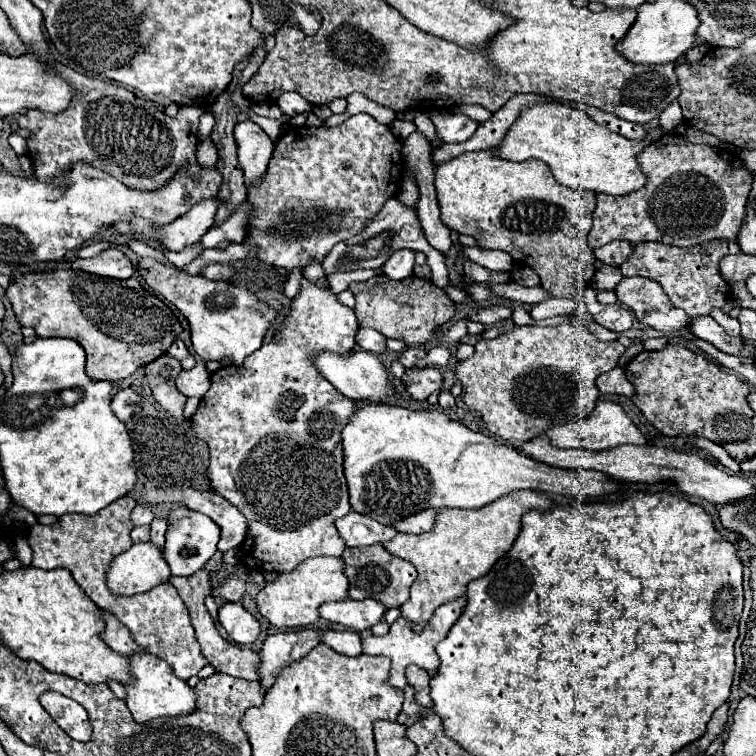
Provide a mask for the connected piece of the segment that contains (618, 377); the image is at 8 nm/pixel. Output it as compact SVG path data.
M615 368L607 374L601 374L597 378L597 388L603 392L603 394L623 394L623 396L629 396L633 398L635 396L635 390L633 386L629 384L625 372L621 368Z

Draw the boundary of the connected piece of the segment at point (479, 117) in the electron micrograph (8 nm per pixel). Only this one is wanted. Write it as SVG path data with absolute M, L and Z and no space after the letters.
M457 106L457 108L453 108L453 112L461 112L461 114L473 118L477 122L483 122L483 120L491 118L491 112L489 110L483 110L481 106Z

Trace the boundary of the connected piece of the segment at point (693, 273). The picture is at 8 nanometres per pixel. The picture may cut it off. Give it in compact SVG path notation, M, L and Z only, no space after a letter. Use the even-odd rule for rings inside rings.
M711 240L695 248L675 248L667 244L635 244L627 262L619 268L623 276L645 276L659 282L665 294L673 300L675 308L685 310L689 316L707 316L711 308L721 308L725 298L731 296L727 282L719 274L719 260L725 254L741 252L737 242Z

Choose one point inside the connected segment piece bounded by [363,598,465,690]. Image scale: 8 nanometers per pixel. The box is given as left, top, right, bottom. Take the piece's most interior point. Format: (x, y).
(404, 647)

